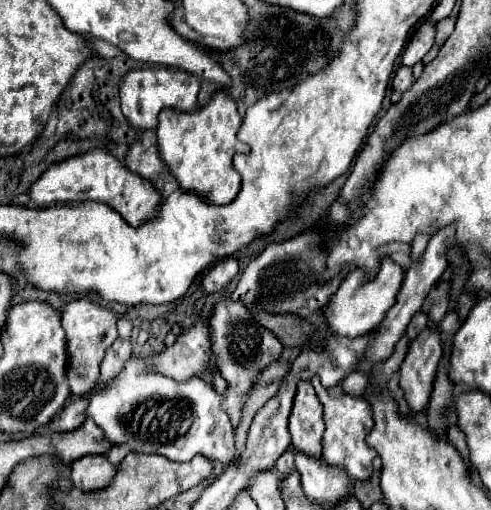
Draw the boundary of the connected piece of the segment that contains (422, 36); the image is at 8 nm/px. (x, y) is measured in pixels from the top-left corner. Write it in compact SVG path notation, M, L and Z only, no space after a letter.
M424 22L412 36L404 56L402 56L402 64L412 68L416 62L420 62L424 58L424 54L432 48L434 44L434 24L432 22Z

